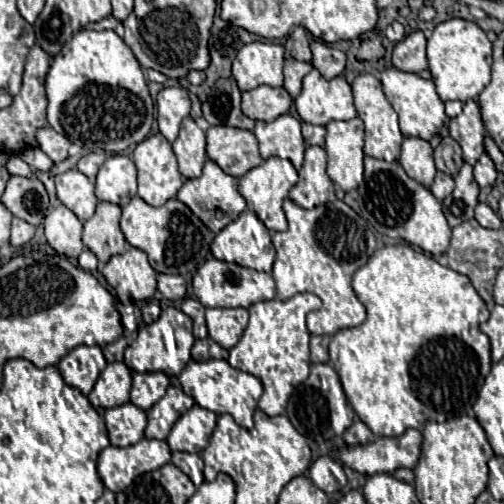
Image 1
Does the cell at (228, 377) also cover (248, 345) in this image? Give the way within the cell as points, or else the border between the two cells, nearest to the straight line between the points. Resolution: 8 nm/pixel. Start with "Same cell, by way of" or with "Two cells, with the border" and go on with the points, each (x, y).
Two cells, with the border (227, 360), (227, 363), (233, 369), (251, 373), (251, 375), (261, 380), (263, 394), (259, 401), (257, 401), (258, 408)

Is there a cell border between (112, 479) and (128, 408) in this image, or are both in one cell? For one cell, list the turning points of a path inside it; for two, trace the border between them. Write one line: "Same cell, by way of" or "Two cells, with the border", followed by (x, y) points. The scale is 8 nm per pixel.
Two cells, with the border (110, 446), (122, 448), (129, 447), (129, 445), (134, 445), (135, 443), (138, 443), (139, 441), (141, 441), (141, 439), (144, 438)

